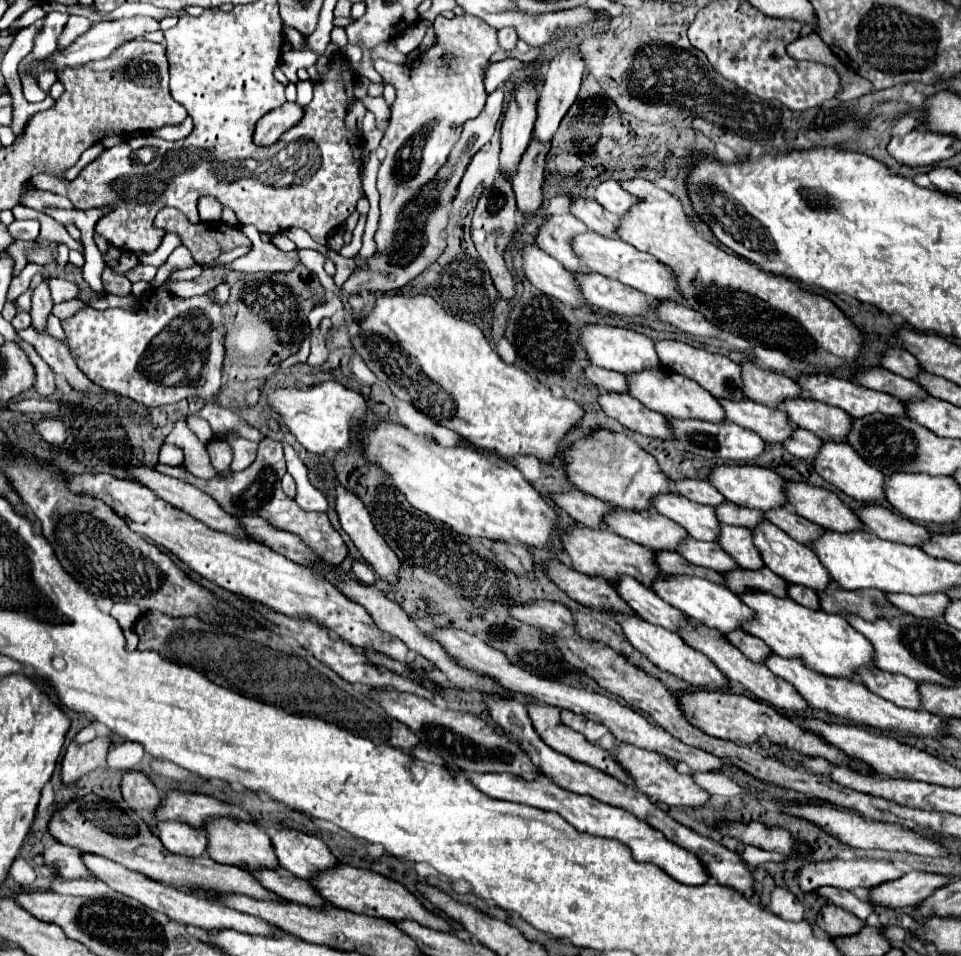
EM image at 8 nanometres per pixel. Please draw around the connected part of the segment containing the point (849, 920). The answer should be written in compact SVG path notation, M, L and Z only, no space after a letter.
M826 903L818 915L818 925L830 935L830 937L836 937L836 935L854 935L858 933L866 923L862 919L858 919L856 915L832 905L832 903Z

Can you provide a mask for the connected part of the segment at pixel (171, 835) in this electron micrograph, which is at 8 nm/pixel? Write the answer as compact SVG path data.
M160 821L158 827L158 837L162 845L174 853L174 855L184 855L184 857L202 857L206 855L208 839L206 833L200 829L194 829L186 823L178 821Z

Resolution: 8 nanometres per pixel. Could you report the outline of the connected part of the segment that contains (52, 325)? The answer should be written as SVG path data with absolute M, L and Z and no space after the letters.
M50 315L48 317L48 333L52 335L52 337L56 337L58 341L62 341L62 343L68 343L66 341L66 333L64 333L64 329L62 329L62 323L58 321L58 317L54 317L54 315Z

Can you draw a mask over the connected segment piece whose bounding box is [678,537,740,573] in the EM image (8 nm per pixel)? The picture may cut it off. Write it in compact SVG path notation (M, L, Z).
M688 537L678 547L678 553L694 565L708 567L708 569L714 569L714 571L720 571L720 573L740 569L738 565L734 565L734 559L724 549L720 549L718 543L706 543L706 541L696 541L696 539Z

